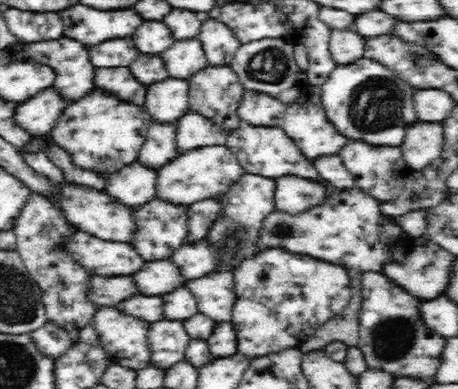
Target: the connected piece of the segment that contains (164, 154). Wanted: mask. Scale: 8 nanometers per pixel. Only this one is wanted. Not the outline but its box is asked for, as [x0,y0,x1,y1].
[137,120,180,168]

